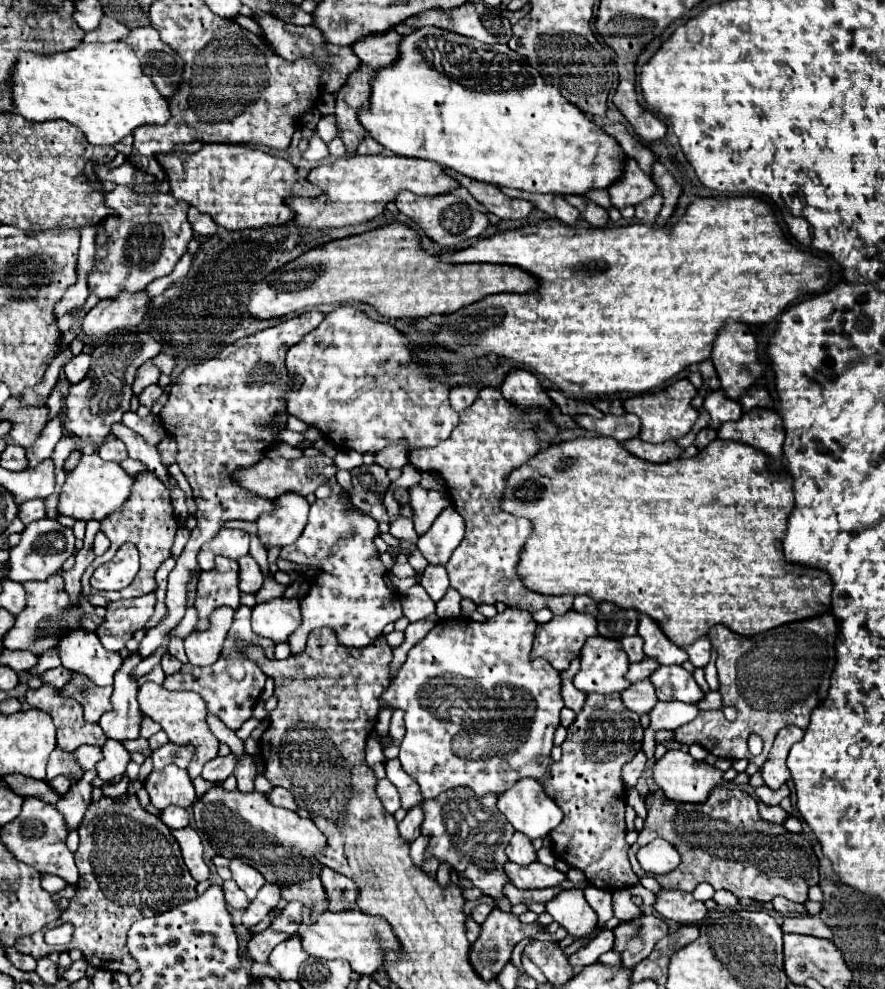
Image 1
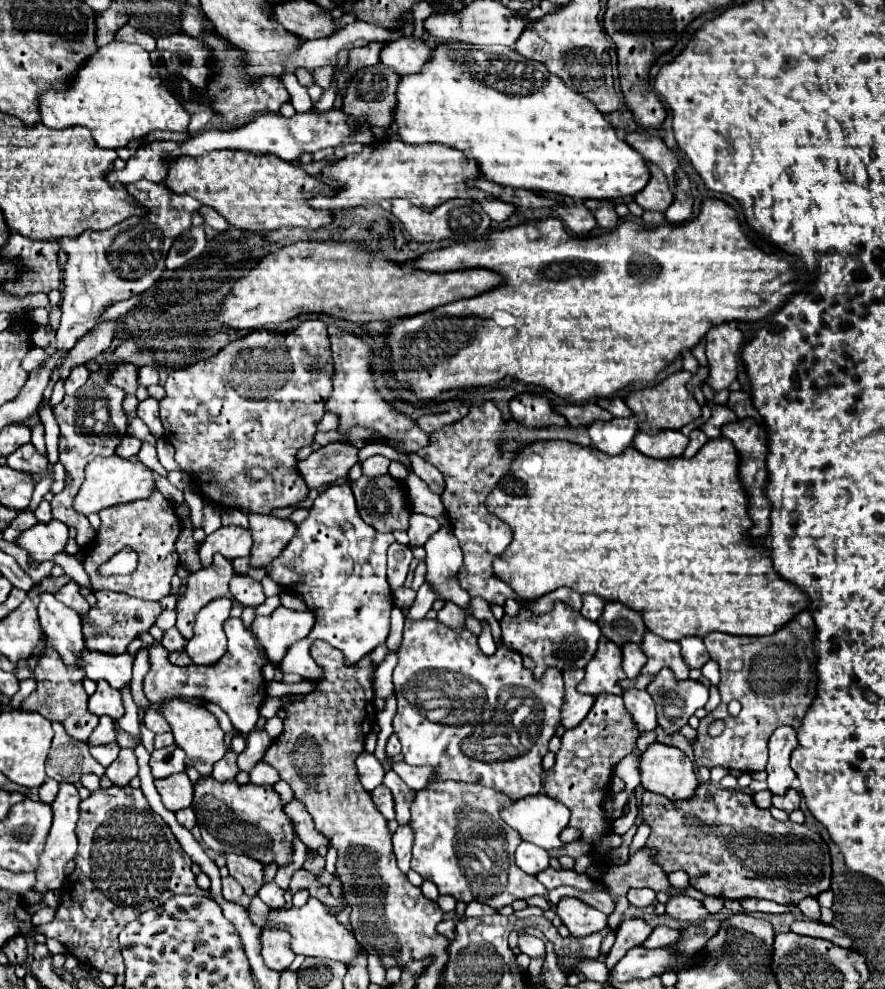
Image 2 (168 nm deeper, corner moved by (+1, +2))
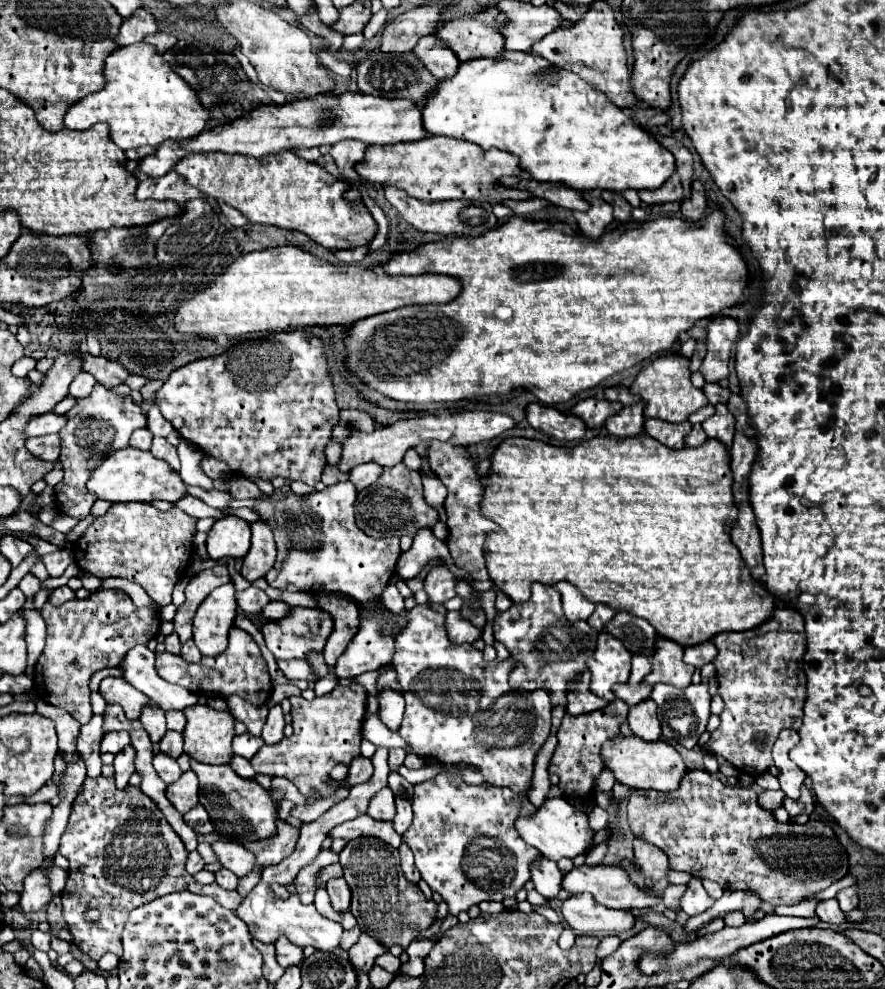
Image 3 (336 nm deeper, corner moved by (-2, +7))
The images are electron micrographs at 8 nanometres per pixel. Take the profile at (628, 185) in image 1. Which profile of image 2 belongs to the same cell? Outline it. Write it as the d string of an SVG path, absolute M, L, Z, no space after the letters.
M652 164L650 168L652 168L652 178L650 178L648 186L634 196L634 200L636 200L636 204L640 204L644 210L664 212L664 210L672 204L674 194L672 194L672 190L670 190L668 182L666 182L664 172L660 172L660 168L654 166L654 164Z

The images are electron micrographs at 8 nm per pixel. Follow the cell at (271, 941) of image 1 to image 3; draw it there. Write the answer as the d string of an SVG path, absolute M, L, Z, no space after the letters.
M279 937L275 941L277 947L277 963L281 967L291 967L291 965L299 965L303 961L303 949L293 945L287 937Z

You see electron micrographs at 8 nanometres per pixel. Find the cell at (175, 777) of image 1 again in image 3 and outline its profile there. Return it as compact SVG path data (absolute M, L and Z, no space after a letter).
M185 771L175 783L167 785L167 799L175 805L175 809L183 815L191 807L199 803L199 785L197 775L193 771Z

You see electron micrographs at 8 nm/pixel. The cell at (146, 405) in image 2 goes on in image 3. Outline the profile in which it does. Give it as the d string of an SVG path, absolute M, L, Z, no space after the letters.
M151 403L151 409L147 413L147 429L153 433L153 435L161 435L161 437L167 437L173 427L165 421L165 417L161 415L157 403Z

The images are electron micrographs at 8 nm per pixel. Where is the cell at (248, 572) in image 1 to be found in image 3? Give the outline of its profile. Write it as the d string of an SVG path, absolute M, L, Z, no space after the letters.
M249 587L249 589L245 589L245 591L237 591L235 597L237 597L239 609L241 609L243 613L247 613L247 615L261 615L261 609L271 601L271 599L265 595L265 591L261 591L261 589L257 589L257 587Z

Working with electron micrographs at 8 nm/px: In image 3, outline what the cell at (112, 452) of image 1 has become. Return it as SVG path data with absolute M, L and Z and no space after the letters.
M143 427L143 429L133 431L129 445L131 445L131 447L137 447L137 449L141 449L141 451L149 451L149 449L151 449L151 439L153 439L151 431Z

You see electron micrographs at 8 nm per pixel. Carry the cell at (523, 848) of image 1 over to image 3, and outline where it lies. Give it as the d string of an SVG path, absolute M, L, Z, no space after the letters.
M539 857L531 863L531 881L537 889L537 893L541 893L547 899L557 897L557 893L561 891L559 883L561 883L563 875L557 869L557 863L547 859L547 857Z

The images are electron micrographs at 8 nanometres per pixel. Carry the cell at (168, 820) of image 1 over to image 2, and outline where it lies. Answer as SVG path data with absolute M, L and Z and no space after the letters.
M184 808L184 810L176 812L176 818L178 818L178 822L180 822L184 828L188 828L188 830L192 830L192 828L196 826L196 814L194 814L192 808Z

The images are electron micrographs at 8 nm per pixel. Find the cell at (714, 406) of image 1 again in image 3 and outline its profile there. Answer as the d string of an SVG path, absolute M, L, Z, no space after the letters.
M719 403L717 413L713 417L709 417L707 421L703 421L703 429L705 429L707 437L723 441L729 449L733 433L735 433L735 417L731 415L731 411L723 403Z

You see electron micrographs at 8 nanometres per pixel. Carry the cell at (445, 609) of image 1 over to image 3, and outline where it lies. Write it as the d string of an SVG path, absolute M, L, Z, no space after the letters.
M447 611L447 633L453 643L473 643L481 637L481 629L471 625L461 611Z

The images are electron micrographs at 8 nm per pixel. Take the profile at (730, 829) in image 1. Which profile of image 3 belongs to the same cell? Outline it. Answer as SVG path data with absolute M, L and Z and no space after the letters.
M687 771L683 787L679 787L675 795L663 795L655 789L631 791L627 811L635 837L663 849L669 857L671 869L687 871L697 879L717 881L725 891L751 891L773 907L795 905L805 895L827 889L831 883L843 879L849 869L847 853L829 825L821 821L807 821L805 825L779 823L771 811L757 803L755 789L725 785L707 771Z

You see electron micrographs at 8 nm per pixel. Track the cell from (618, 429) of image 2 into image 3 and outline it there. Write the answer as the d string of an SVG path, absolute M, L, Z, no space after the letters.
M639 401L635 405L623 407L619 411L619 415L613 415L611 419L607 419L607 433L611 437L619 437L619 439L627 439L627 437L635 437L643 431L643 407L645 403Z

